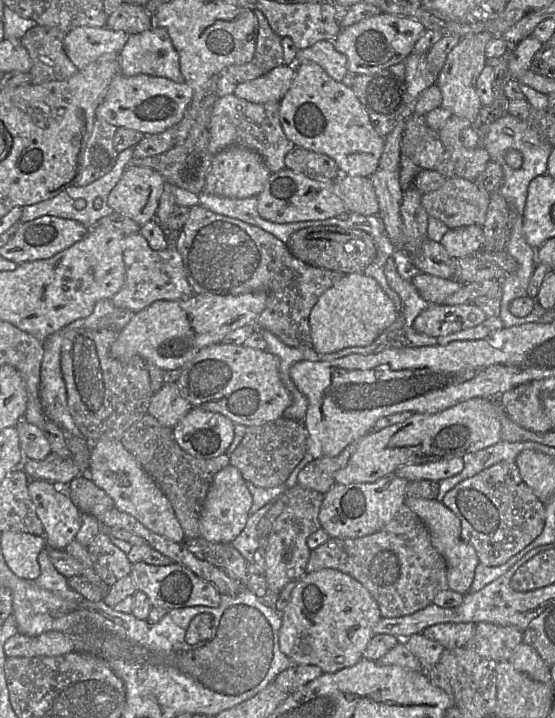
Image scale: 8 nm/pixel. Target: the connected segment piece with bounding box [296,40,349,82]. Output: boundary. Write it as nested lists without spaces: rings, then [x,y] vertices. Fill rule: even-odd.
[[[322,40],[309,48],[297,51],[297,62],[314,62],[331,78],[341,82],[349,73],[347,57],[338,52],[334,42]]]

